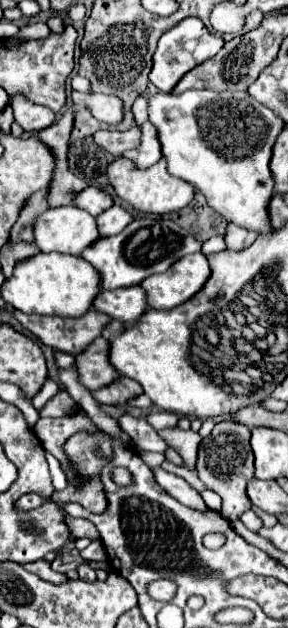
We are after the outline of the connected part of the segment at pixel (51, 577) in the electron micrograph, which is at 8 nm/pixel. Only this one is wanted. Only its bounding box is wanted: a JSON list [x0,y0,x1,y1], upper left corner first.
[24,559,68,583]

